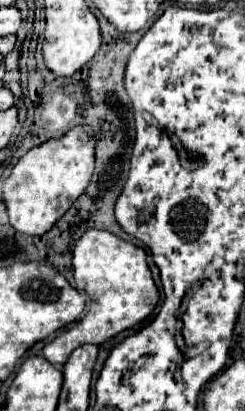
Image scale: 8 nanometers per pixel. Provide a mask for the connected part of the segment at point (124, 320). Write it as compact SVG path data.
M89 229L77 241L73 249L73 273L77 287L91 297L91 307L75 327L59 333L51 343L43 347L43 357L53 365L63 365L71 351L79 345L93 343L101 345L103 341L115 337L117 333L141 323L147 319L159 303L159 289L147 267L145 249L119 239L109 231Z

